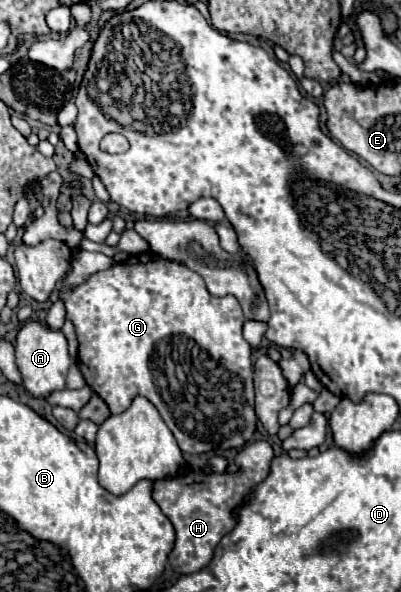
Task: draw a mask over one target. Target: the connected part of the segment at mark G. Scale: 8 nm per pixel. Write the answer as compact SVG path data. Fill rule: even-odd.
M143 252L143 254L133 254L129 256L125 262L117 262L107 270L95 272L91 274L83 284L75 286L75 288L61 288L59 298L65 304L65 318L73 322L75 332L77 332L77 340L79 340L79 352L77 352L77 366L87 382L87 386L99 394L111 414L121 414L131 406L131 400L135 396L145 396L161 414L161 418L165 420L165 424L169 426L169 430L173 432L179 448L183 452L189 454L205 454L205 452L225 452L229 448L243 448L247 442L253 440L253 432L255 432L255 410L253 410L253 360L251 360L251 346L247 344L247 340L243 338L243 312L241 306L237 302L235 296L225 296L225 298L215 298L207 292L203 278L189 270L185 264L181 262L173 262L173 260L165 260L161 256L157 256L155 252Z

